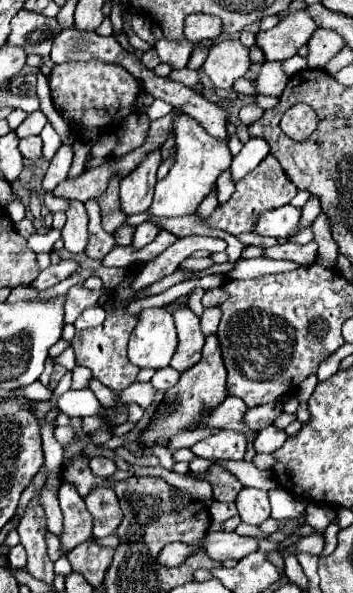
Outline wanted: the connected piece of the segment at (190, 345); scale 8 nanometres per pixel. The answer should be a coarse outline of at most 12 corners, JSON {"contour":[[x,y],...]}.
{"contour":[[178,305],[172,317],[178,349],[170,367],[182,373],[200,361],[206,337],[198,315]]}

